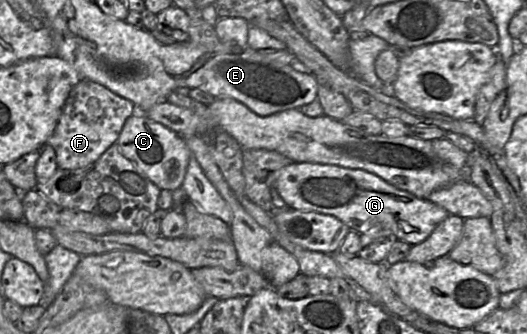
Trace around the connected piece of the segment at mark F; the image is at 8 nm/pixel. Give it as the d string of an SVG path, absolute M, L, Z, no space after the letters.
M81 79L70 91L57 126L48 138L56 153L57 167L76 170L95 162L111 145L116 144L127 118L136 106L107 87L89 79Z

